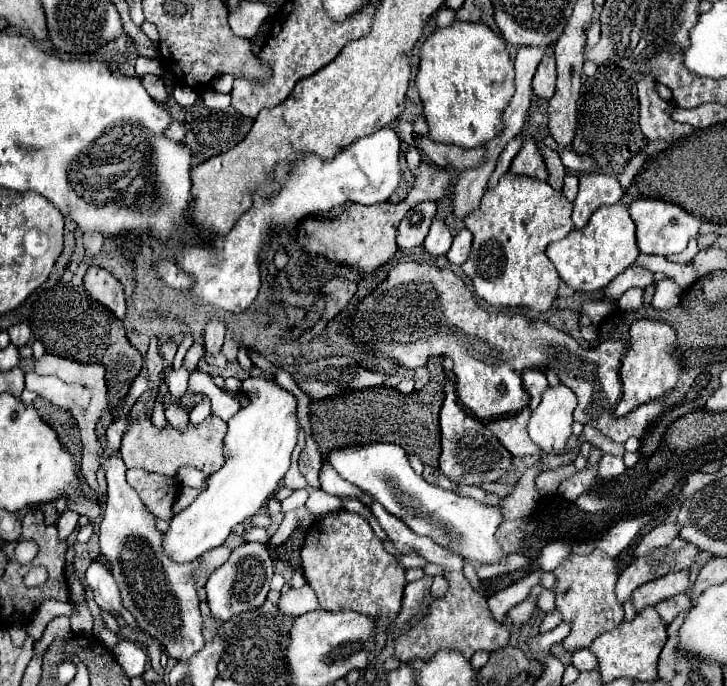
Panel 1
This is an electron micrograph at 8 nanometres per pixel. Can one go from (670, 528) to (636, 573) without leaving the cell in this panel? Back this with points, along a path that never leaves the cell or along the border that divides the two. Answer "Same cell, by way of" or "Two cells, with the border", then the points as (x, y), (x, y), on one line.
Two cells, with the border (635, 558), (644, 557), (644, 555), (656, 550), (658, 547), (665, 547), (679, 536)

